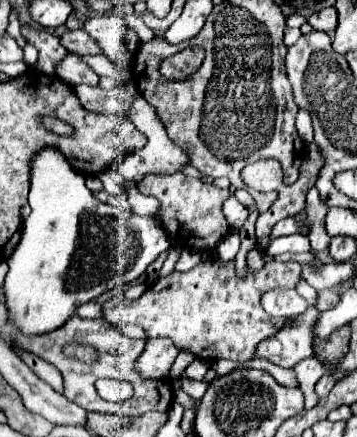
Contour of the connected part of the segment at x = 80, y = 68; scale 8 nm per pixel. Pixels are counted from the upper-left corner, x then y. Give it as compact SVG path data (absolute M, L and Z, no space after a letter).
M67 54L65 62L61 62L57 66L57 76L61 80L65 80L65 82L71 82L71 84L97 86L99 84L99 76L95 72L91 72L81 58L78 54Z

